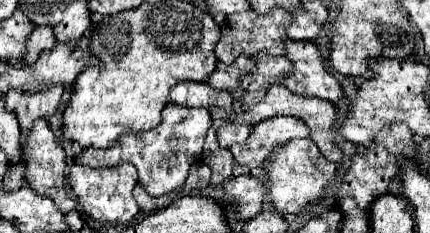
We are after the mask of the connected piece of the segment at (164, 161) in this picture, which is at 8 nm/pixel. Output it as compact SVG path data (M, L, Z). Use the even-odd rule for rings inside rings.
M167 105L163 109L161 123L151 131L141 131L137 135L125 135L125 141L117 141L107 149L83 149L75 155L75 163L89 167L113 167L121 163L133 163L139 171L139 183L147 189L149 195L159 197L177 187L181 187L187 179L187 171L191 163L201 157L205 133L211 127L211 115L207 109L193 109L181 105Z

